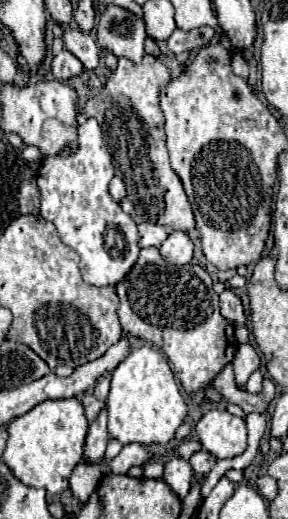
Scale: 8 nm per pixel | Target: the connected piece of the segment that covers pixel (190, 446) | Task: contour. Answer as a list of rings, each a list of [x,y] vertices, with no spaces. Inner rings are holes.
[[[184,440],[182,444],[178,444],[178,448],[176,448],[176,452],[178,452],[178,456],[182,456],[182,458],[190,458],[194,452],[198,452],[202,446],[200,446],[200,442],[196,442],[196,440]]]

